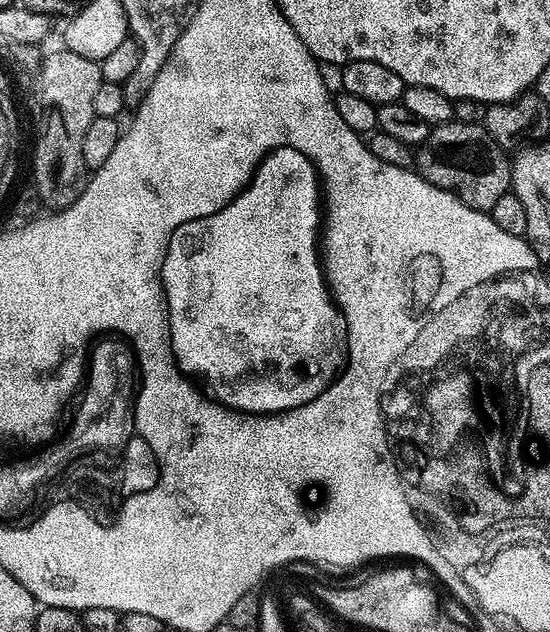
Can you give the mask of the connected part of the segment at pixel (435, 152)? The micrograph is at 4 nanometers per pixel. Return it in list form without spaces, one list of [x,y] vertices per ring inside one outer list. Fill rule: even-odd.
[[[480,122],[435,125],[424,143],[419,145],[414,164],[424,179],[454,194],[463,204],[479,212],[491,213],[494,202],[498,202],[498,198],[512,187],[509,153],[496,145]]]

